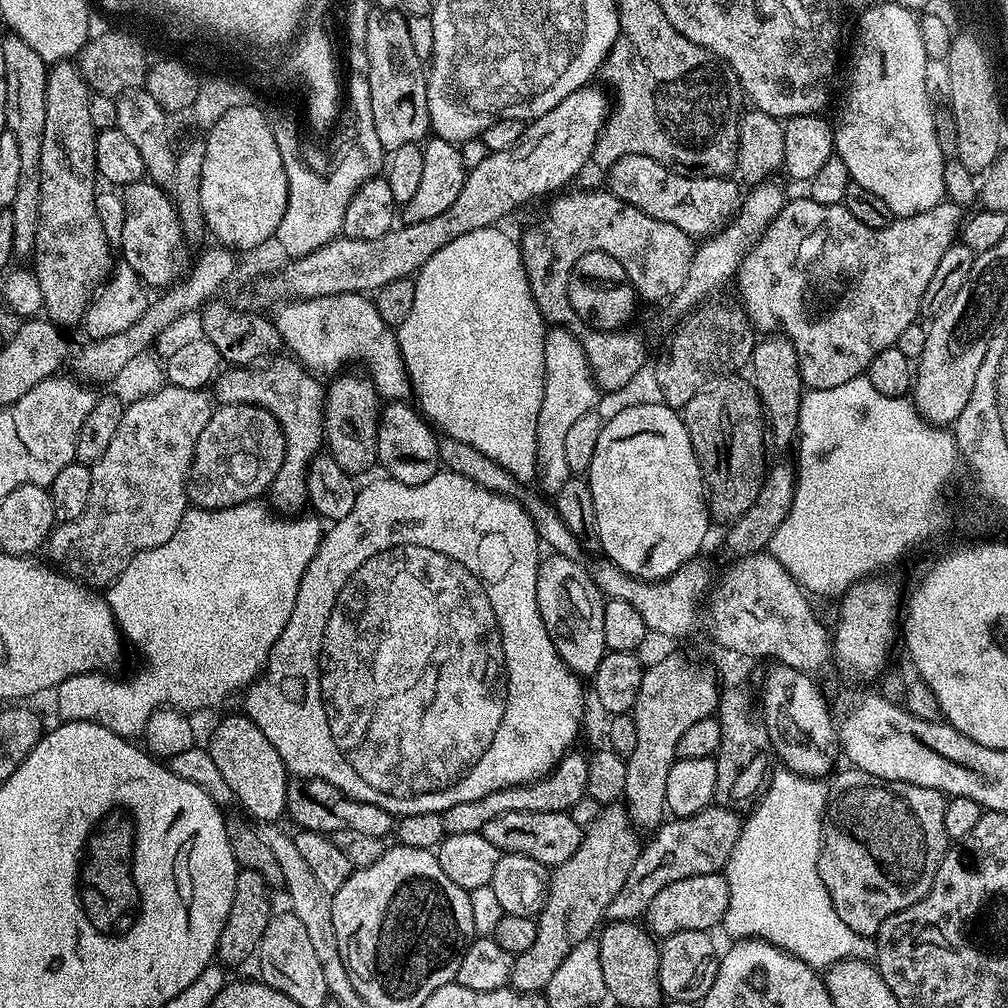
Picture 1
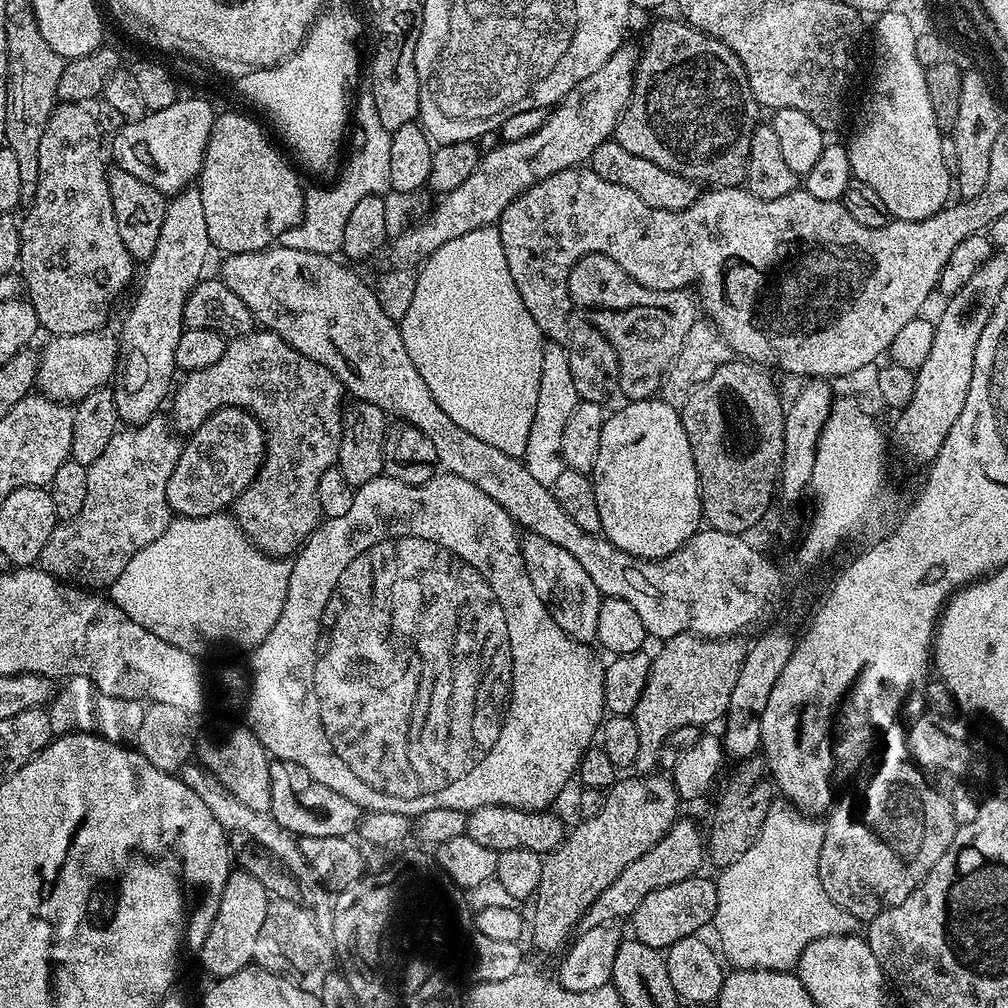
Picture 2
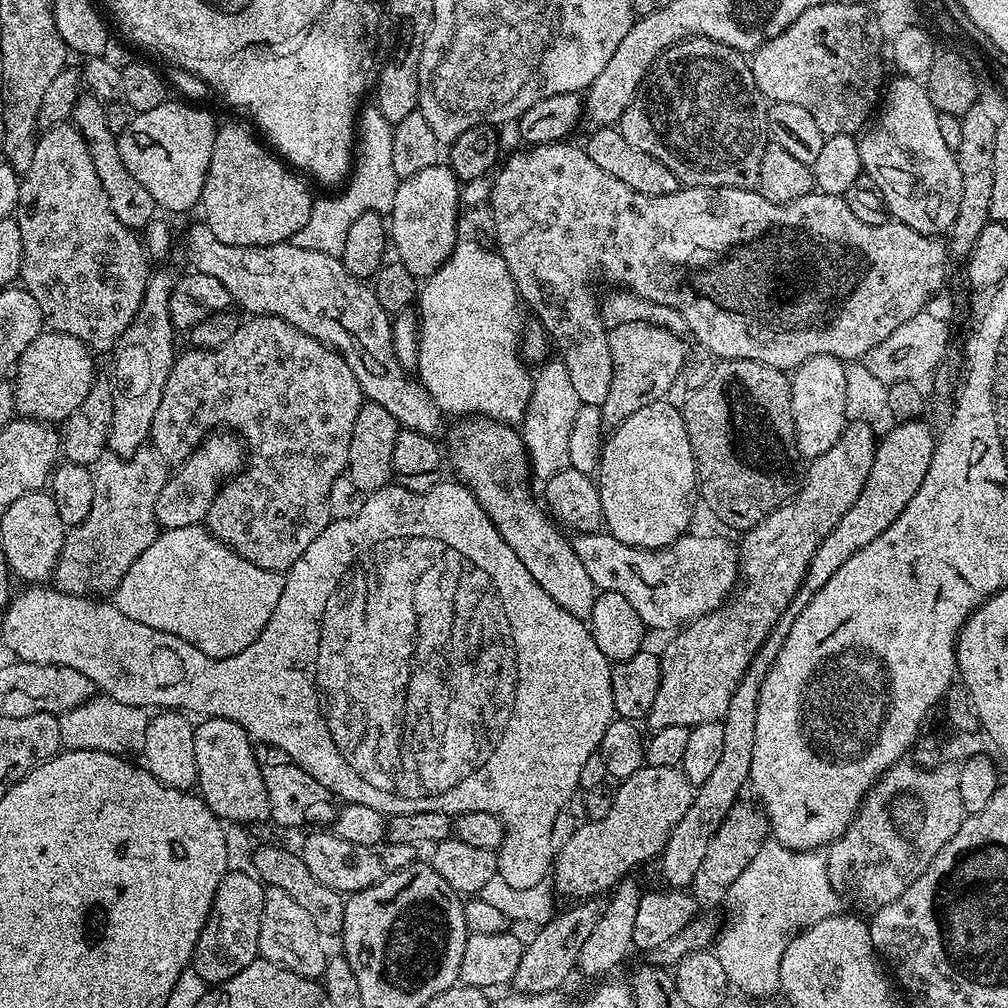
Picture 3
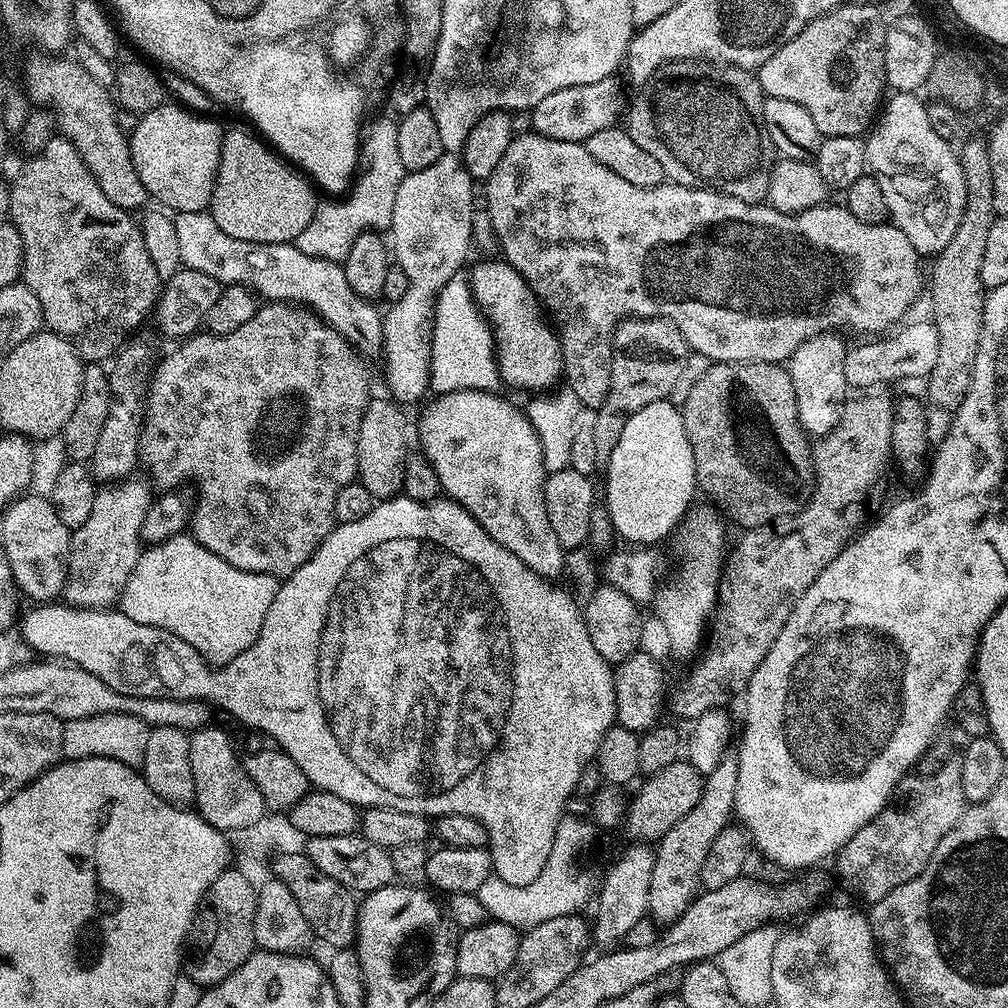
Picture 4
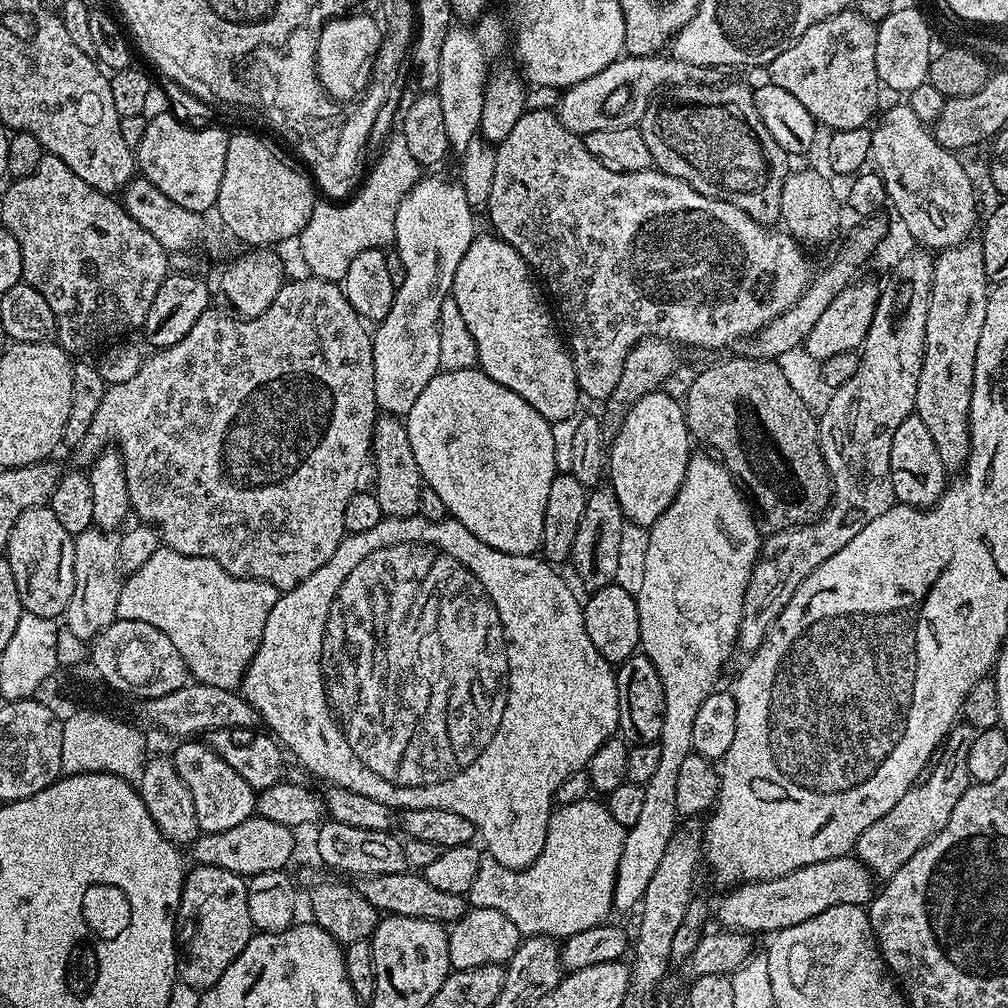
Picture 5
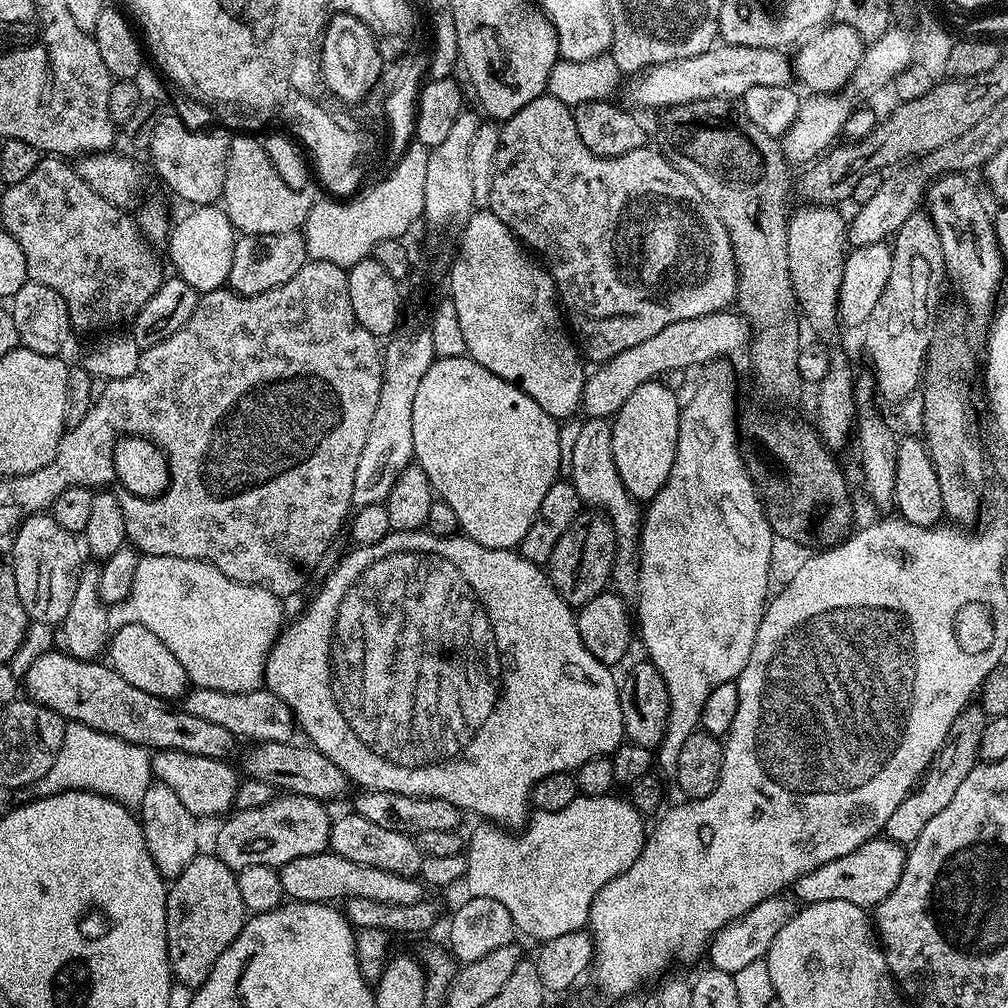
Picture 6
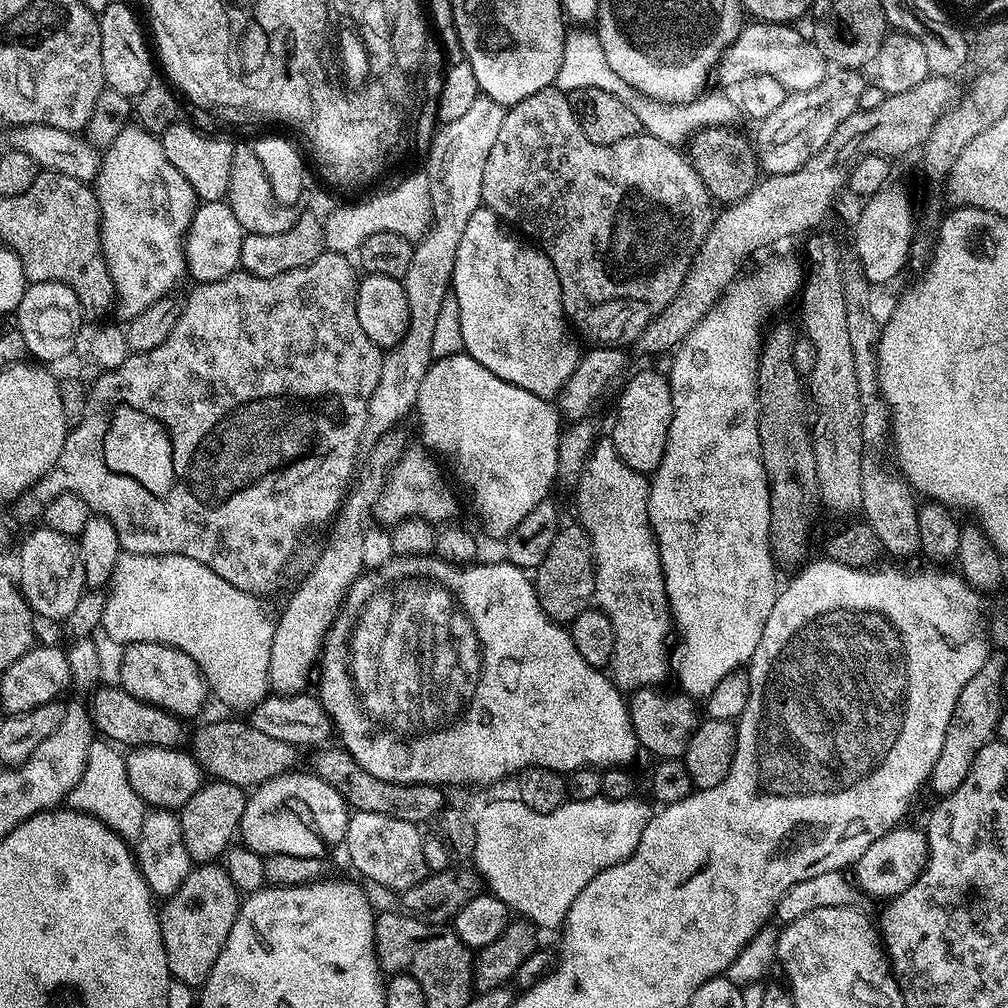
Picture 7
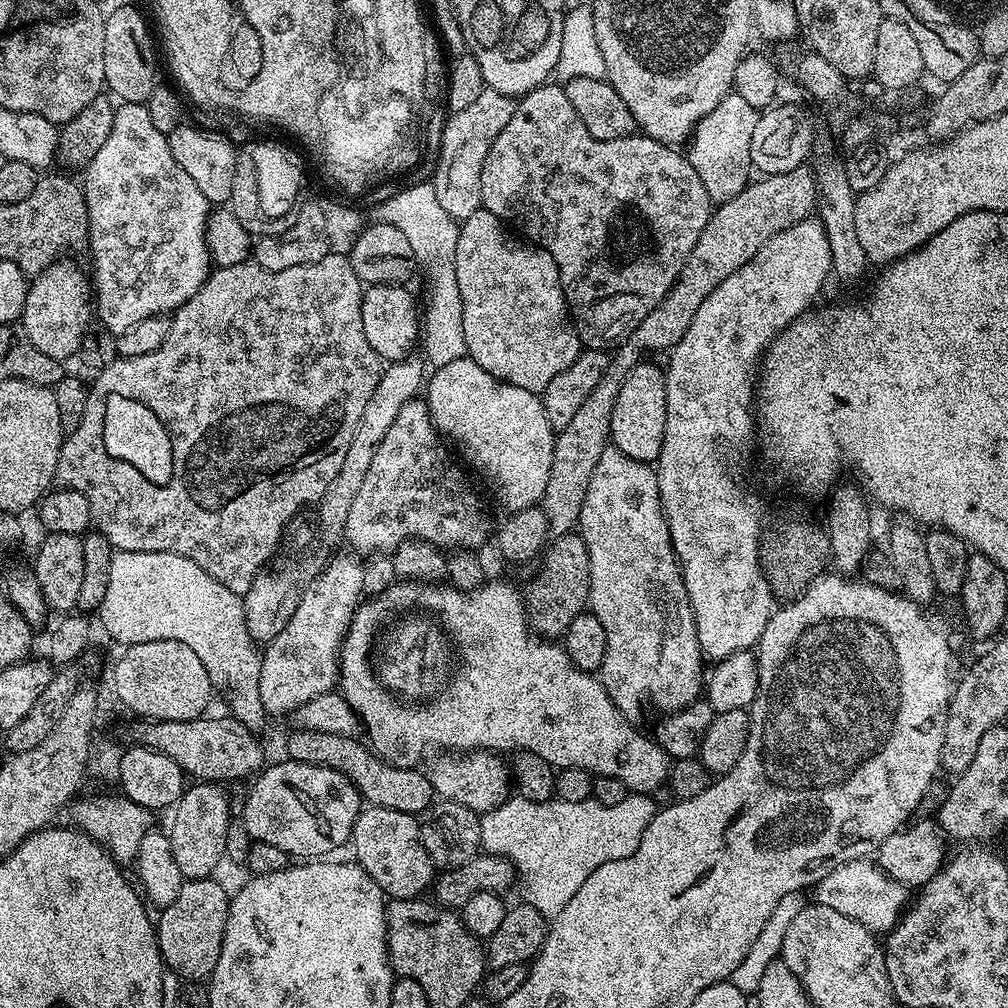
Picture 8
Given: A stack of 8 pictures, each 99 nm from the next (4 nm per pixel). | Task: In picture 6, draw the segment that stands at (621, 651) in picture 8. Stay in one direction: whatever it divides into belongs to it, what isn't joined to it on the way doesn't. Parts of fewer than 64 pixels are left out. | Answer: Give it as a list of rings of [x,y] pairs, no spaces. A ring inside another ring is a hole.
[[[588,418],[580,424],[578,439],[574,442],[570,483],[574,486],[574,490],[578,490],[581,501],[589,509],[604,513],[613,524],[616,535],[616,561],[612,568],[611,583],[619,595],[625,598],[635,597],[640,582],[638,545],[640,543],[642,508],[626,490],[626,486],[618,474],[618,466],[614,466],[612,425],[607,419]]]

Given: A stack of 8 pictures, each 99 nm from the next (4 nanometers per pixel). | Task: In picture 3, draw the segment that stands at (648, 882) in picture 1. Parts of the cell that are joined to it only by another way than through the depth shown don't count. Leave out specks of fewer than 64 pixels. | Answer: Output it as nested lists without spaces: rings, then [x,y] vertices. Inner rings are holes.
[[[588,898],[583,902],[576,902],[573,908],[565,912],[557,911],[552,919],[535,929],[536,937],[525,943],[522,962],[518,962],[518,970],[514,970],[514,978],[511,987],[515,991],[522,992],[526,996],[534,994],[546,994],[563,989],[568,975],[578,968],[578,954],[582,954],[582,942],[590,938],[590,930],[602,918],[604,904],[599,899]]]

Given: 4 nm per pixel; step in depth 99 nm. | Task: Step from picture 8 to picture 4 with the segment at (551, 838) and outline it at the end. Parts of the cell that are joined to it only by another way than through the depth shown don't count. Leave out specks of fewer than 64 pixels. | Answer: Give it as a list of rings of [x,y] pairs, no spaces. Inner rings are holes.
[[[565,815],[561,819],[554,846],[550,846],[550,858],[546,858],[546,867],[542,874],[530,882],[530,886],[510,886],[510,882],[502,882],[493,874],[475,892],[476,897],[486,906],[491,919],[510,925],[517,930],[527,930],[538,926],[542,922],[550,922],[550,918],[575,916],[580,908],[589,907],[594,896],[594,880],[586,869],[580,865],[580,855],[592,848],[596,840],[598,829],[591,819],[580,816]],[[589,899],[589,900],[588,900]]]

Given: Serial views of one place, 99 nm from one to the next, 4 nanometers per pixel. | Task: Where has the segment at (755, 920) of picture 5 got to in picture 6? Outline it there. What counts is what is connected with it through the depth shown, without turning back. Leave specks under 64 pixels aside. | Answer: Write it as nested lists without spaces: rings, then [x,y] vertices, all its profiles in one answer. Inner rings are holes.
[[[887,838],[868,840],[858,850],[850,850],[850,854],[842,854],[842,858],[834,858],[834,862],[826,862],[826,866],[818,866],[810,874],[798,878],[794,885],[795,899],[801,905],[818,902],[854,902],[854,906],[865,910],[875,909],[898,886],[898,878],[902,878],[904,869],[905,845],[896,844]]]

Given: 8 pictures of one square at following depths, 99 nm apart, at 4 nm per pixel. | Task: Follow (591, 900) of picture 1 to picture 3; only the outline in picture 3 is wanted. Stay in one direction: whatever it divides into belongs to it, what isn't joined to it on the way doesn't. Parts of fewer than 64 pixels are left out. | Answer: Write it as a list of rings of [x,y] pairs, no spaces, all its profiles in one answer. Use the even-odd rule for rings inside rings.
[[[645,766],[619,781],[618,787],[620,789],[615,789],[610,814],[606,814],[606,818],[584,822],[581,828],[576,828],[569,834],[568,841],[561,848],[559,845],[550,876],[553,881],[556,879],[554,888],[561,897],[562,895],[576,896],[572,898],[599,897],[601,895],[599,892],[607,893],[615,889],[616,885],[631,873],[628,871],[635,864],[644,864],[647,860],[655,861],[664,851],[672,828],[678,826],[678,822],[682,822],[682,814],[690,810],[694,795],[694,785],[684,777],[679,767]]]

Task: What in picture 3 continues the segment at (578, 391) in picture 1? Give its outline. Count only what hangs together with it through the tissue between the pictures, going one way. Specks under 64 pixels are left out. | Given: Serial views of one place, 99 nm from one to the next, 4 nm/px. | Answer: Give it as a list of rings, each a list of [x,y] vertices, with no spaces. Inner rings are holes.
[[[559,358],[549,359],[541,368],[544,369],[540,373],[537,371],[532,381],[532,397],[522,421],[522,439],[528,451],[531,475],[543,482],[568,467],[570,426],[574,426],[581,402],[570,383],[570,373]]]

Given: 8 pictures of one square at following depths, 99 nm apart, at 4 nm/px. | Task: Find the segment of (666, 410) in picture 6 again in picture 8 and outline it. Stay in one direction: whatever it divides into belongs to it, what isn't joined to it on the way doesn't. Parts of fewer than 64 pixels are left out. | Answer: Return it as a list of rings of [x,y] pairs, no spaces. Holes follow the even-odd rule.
[[[642,362],[626,374],[622,390],[614,402],[614,414],[610,418],[611,447],[622,450],[626,458],[634,458],[643,464],[652,464],[662,450],[662,438],[666,426],[666,372],[651,362]]]

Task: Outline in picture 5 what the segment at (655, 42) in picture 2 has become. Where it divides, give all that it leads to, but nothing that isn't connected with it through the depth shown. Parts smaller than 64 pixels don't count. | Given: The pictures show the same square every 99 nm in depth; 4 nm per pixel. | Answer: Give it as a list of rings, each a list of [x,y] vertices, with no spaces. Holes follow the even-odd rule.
[[[712,83],[677,84],[653,95],[638,125],[652,155],[653,165],[674,178],[688,181],[688,185],[698,190],[698,194],[712,200],[730,202],[730,206],[738,206],[738,210],[750,214],[750,218],[760,224],[775,225],[780,218],[782,182],[790,171],[789,153],[784,152],[782,146],[770,138],[770,130],[762,126],[762,118],[758,118],[758,106],[754,106],[751,87],[747,88],[744,84]]]

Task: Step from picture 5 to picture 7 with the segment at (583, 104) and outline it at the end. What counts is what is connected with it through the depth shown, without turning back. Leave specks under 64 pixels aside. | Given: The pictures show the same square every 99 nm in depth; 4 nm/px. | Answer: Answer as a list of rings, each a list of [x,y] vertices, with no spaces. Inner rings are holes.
[[[748,22],[741,27],[734,42],[717,61],[714,76],[724,84],[738,86],[754,74],[770,74],[770,78],[782,82],[789,93],[811,90],[830,73],[830,65],[807,35],[804,36],[792,24],[766,24]]]

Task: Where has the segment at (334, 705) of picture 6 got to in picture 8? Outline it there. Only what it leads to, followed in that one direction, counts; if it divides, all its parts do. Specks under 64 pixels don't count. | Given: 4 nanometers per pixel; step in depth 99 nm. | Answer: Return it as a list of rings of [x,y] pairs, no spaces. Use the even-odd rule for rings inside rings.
[[[404,578],[399,582],[393,582],[387,589],[382,592],[375,593],[371,598],[365,599],[363,603],[361,603],[360,607],[357,608],[354,615],[352,615],[352,621],[350,622],[350,626],[348,627],[348,633],[344,636],[344,643],[340,645],[340,674],[338,677],[338,691],[341,696],[344,697],[346,702],[350,702],[350,706],[352,709],[356,711],[357,716],[360,718],[360,722],[363,728],[363,731],[366,733],[368,731],[368,736],[366,735],[367,743],[370,745],[373,752],[376,753],[380,759],[384,760],[387,764],[393,764],[394,766],[398,766],[399,768],[414,768],[420,765],[423,765],[424,760],[424,752],[432,752],[435,748],[452,748],[453,753],[456,754],[467,754],[470,752],[474,752],[477,750],[483,750],[485,752],[494,752],[497,754],[513,754],[519,750],[522,751],[532,751],[534,754],[538,754],[539,758],[545,759],[546,762],[556,770],[562,768],[586,768],[595,773],[596,776],[616,776],[618,778],[618,782],[622,782],[625,784],[629,790],[629,793],[632,794],[652,794],[655,793],[655,788],[663,789],[665,787],[667,778],[668,778],[668,769],[670,767],[670,757],[665,754],[660,745],[656,743],[655,739],[643,736],[642,733],[636,729],[633,721],[627,720],[627,718],[622,715],[622,713],[618,710],[618,706],[614,706],[614,702],[610,698],[610,694],[605,690],[604,685],[600,683],[599,679],[591,672],[583,672],[581,668],[578,666],[574,666],[574,662],[570,662],[570,658],[566,654],[566,650],[559,643],[553,642],[551,639],[545,638],[541,635],[537,635],[536,632],[532,630],[528,621],[528,613],[525,612],[525,597],[522,595],[522,592],[519,592],[518,589],[515,588],[512,584],[507,584],[504,580],[492,580],[489,579],[487,582],[481,583],[479,588],[473,588],[471,591],[467,592],[465,589],[457,588],[448,582],[425,582],[420,578]],[[489,583],[489,584],[488,584]],[[455,632],[464,632],[464,636],[472,636],[472,640],[480,640],[480,672],[472,672],[472,680],[476,680],[476,676],[480,676],[480,688],[476,688],[476,684],[472,684],[472,688],[455,688],[453,675],[454,668],[452,668],[452,658],[454,662],[454,643],[453,638]],[[385,652],[392,653],[392,660],[386,660]]]

